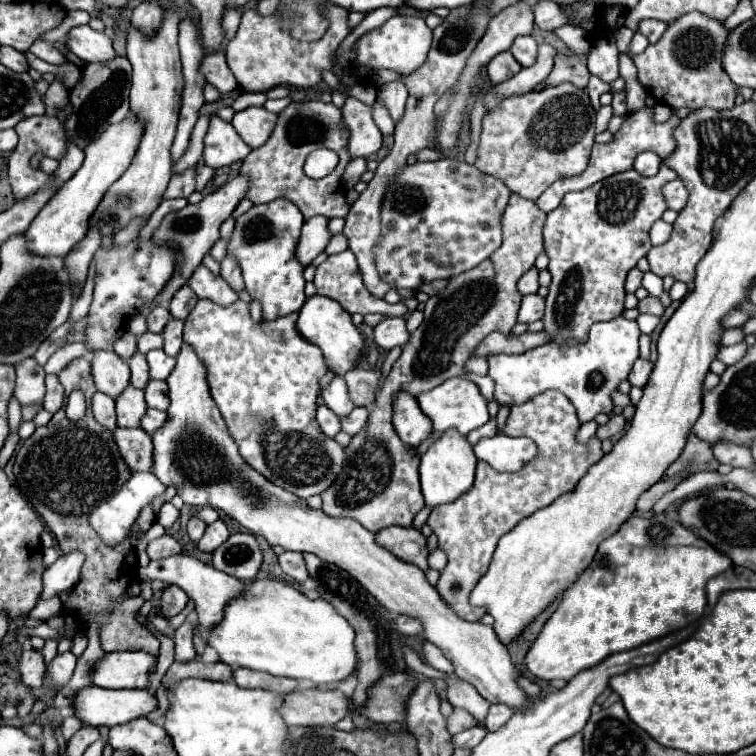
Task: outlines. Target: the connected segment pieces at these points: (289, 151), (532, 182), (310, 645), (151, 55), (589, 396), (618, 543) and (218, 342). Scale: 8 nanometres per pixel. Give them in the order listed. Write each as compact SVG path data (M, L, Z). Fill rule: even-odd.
M291 101L277 117L277 123L273 127L271 137L261 145L259 149L253 149L245 159L241 173L251 179L247 199L253 203L269 203L273 199L289 199L299 207L305 219L315 215L325 215L329 219L333 217L345 217L349 211L349 205L345 201L345 189L341 185L341 175L345 165L351 161L351 155L347 153L347 139L349 133L341 121L341 109L337 109L333 103L321 103L321 101ZM327 147L339 155L339 165L335 171L323 179L309 179L303 171L303 163L307 155L315 149Z
M563 83L555 87L545 87L539 93L523 93L521 97L503 99L493 111L483 117L481 139L477 147L475 167L481 173L499 177L511 193L517 193L525 199L537 201L539 195L557 179L579 175L585 171L595 137L595 111L591 107L589 95L585 89Z
M257 579L249 583L245 595L227 605L225 619L207 633L207 645L211 645L221 655L221 661L231 667L247 667L277 677L309 679L315 685L343 681L355 671L357 665L355 631L349 621L341 617L325 599L307 599L301 591L277 579Z
M167 9L163 17L163 25L151 39L145 39L137 29L129 27L127 35L127 59L133 65L133 85L131 85L131 113L143 123L143 135L135 157L127 171L111 185L107 195L99 205L99 227L101 235L123 229L137 215L151 215L173 177L173 161L171 161L171 145L175 139L179 109L181 109L181 89L183 89L183 73L177 49L177 13L175 9ZM121 199L129 199L123 203Z
M615 317L605 323L595 323L583 343L547 343L519 355L491 355L489 375L495 379L495 399L501 405L519 405L547 389L557 389L575 405L581 423L591 421L597 413L611 413L611 393L623 379L627 379L639 357L639 335L635 321Z
M633 515L621 525L615 535L611 535L599 545L593 563L595 567L589 565L579 575L575 585L571 585L563 593L557 611L549 617L525 657L527 669L539 679L569 681L579 671L591 669L595 663L599 665L617 651L621 653L641 647L691 625L705 613L707 581L723 573L731 565L731 559L723 553L717 553L703 539L693 537L693 533L685 529L677 519L665 515L651 515L647 519L641 519Z
M237 299L231 305L215 305L213 301L203 301L195 305L185 321L183 341L193 345L197 355L207 365L207 381L213 399L239 445L243 459L263 473L271 483L295 493L301 499L323 493L343 469L345 447L325 437L315 421L315 401L319 395L319 379L327 373L321 351L305 341L295 329L297 313L287 317L277 317L275 321L253 321L249 315L249 305Z

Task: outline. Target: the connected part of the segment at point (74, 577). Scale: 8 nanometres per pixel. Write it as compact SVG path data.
M73 551L69 555L61 555L49 569L43 573L43 593L39 599L59 597L69 591L79 581L79 571L83 565L83 553Z

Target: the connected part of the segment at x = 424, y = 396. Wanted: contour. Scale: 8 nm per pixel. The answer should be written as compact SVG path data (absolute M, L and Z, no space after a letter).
M449 379L443 385L431 389L431 393L421 393L417 401L421 411L433 421L433 429L437 433L443 433L449 427L455 427L461 435L467 435L469 431L479 429L491 419L487 411L487 399L481 395L479 387L469 379Z

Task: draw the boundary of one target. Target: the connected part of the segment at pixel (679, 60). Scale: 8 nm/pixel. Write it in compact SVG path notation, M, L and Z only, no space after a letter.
M687 13L679 17L669 23L667 31L655 45L649 45L643 55L633 57L641 85L653 93L657 103L667 103L673 109L731 109L735 105L737 85L727 77L721 65L727 37L729 29L723 21L715 21L703 13Z

